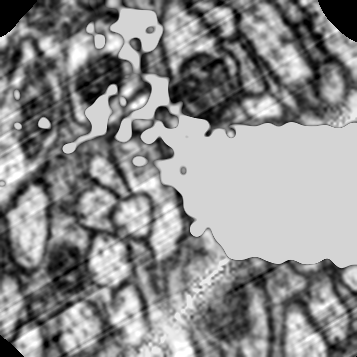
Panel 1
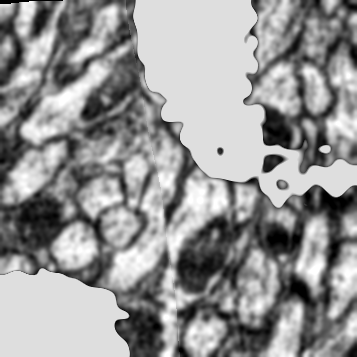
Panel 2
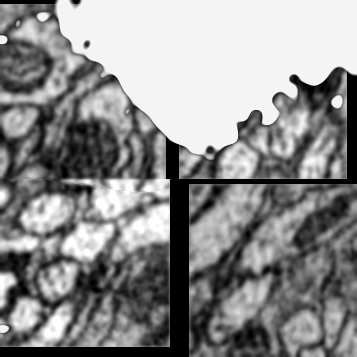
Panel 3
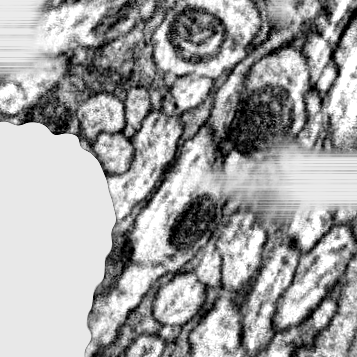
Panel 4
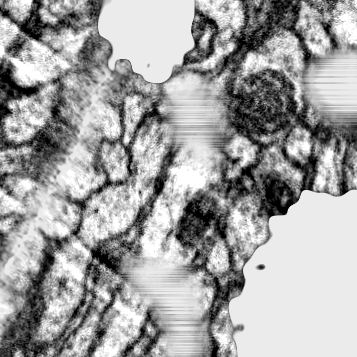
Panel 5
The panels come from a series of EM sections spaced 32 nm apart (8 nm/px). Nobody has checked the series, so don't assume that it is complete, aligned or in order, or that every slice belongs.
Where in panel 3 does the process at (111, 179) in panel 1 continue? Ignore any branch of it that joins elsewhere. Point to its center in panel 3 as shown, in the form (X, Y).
(335, 313)

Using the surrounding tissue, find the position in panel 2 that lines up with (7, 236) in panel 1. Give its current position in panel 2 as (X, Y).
(13, 164)

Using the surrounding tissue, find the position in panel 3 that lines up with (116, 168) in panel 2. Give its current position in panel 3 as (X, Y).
(316, 303)

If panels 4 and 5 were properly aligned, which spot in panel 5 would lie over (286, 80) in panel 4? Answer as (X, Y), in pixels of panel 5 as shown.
(282, 61)

